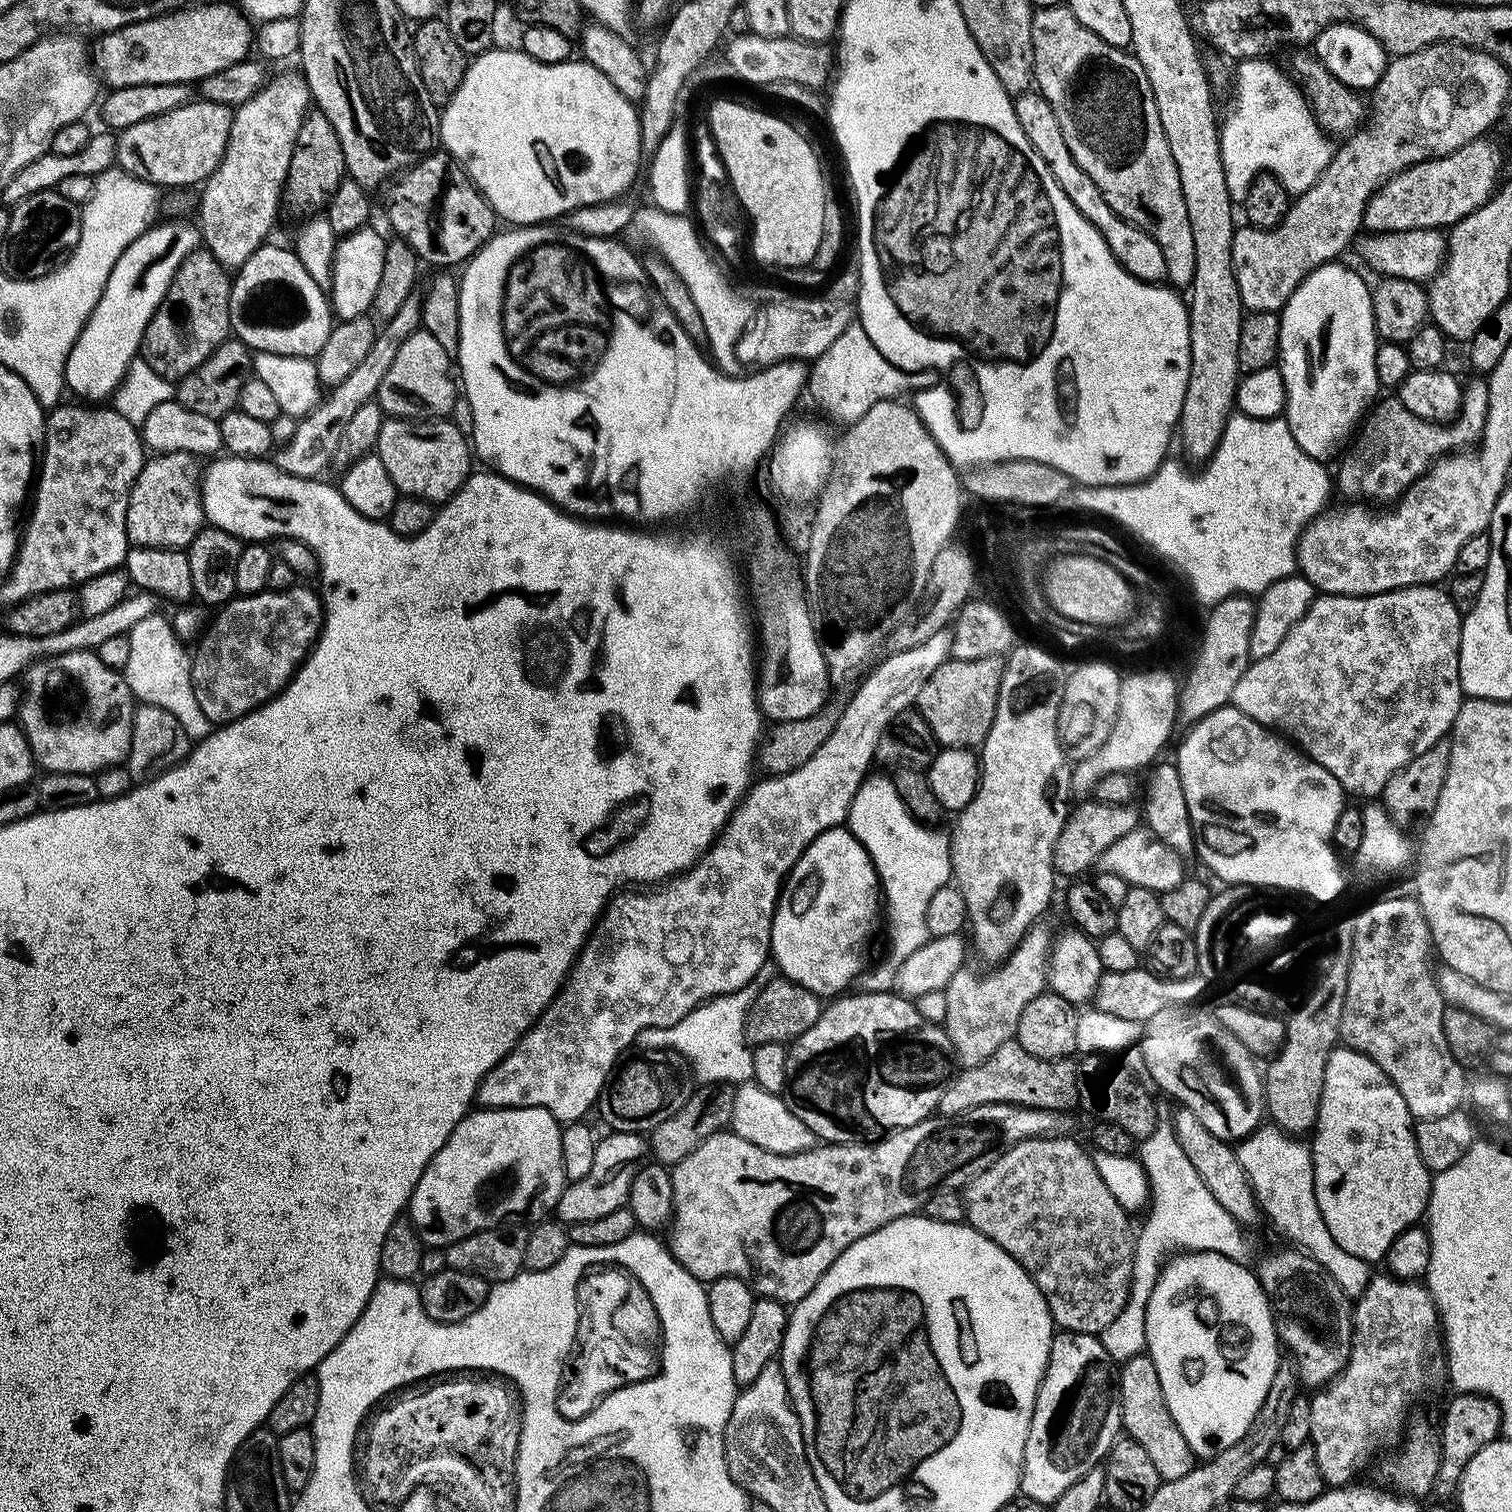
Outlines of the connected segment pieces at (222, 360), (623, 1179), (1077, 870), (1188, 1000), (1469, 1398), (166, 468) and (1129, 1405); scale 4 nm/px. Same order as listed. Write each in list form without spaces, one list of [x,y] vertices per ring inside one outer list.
[[[229,338],[216,347],[190,374],[186,374],[178,381],[174,388],[174,399],[186,410],[194,410],[194,414],[206,414],[206,418],[219,421],[221,416],[233,411],[239,405],[242,386],[246,386],[252,371],[253,353],[240,338]]]
[[[609,1131],[607,1135],[601,1135],[596,1141],[594,1166],[586,1173],[586,1178],[571,1181],[558,1198],[554,1216],[565,1226],[578,1222],[594,1222],[594,1218],[603,1218],[628,1203],[632,1180],[638,1165],[644,1160],[643,1156],[649,1155],[650,1144],[639,1132]]]
[[[1089,799],[1089,804],[1081,808],[1073,807],[1068,813],[1068,821],[1062,826],[1062,834],[1058,834],[1058,842],[1054,846],[1054,858],[1052,867],[1061,877],[1080,878],[1085,875],[1088,867],[1099,861],[1102,853],[1118,838],[1126,838],[1130,830],[1134,830],[1141,823],[1142,816],[1139,811],[1135,812],[1132,804],[1101,804],[1099,800]]]
[[[1144,966],[1119,974],[1104,971],[1100,975],[1100,985],[1096,988],[1094,1008],[1095,1011],[1114,1014],[1117,1018],[1126,1018],[1129,1022],[1143,1025],[1150,1018],[1154,1018],[1158,1010],[1195,1005],[1195,1000],[1202,999],[1207,988],[1210,988],[1209,981],[1200,974],[1186,978],[1166,978],[1155,976]]]
[[[1456,1392],[1453,1400],[1444,1408],[1444,1417],[1438,1424],[1440,1438],[1440,1461],[1436,1475],[1435,1495],[1440,1498],[1456,1496],[1456,1488],[1460,1485],[1462,1470],[1466,1470],[1466,1462],[1482,1450],[1491,1440],[1500,1436],[1500,1411],[1490,1397],[1479,1396],[1477,1392]]]
[[[165,452],[145,459],[142,470],[130,490],[130,502],[126,506],[126,534],[129,545],[138,548],[187,549],[190,542],[205,527],[204,507],[200,497],[202,468],[197,457],[188,452]]]
[[[1141,1354],[1123,1361],[1118,1375],[1120,1423],[1127,1439],[1138,1442],[1138,1446],[1146,1449],[1151,1464],[1158,1469],[1161,1481],[1182,1478],[1182,1474],[1190,1474],[1190,1470],[1198,1463],[1198,1457],[1190,1450],[1186,1438],[1182,1438],[1182,1430],[1178,1430],[1178,1422],[1174,1422],[1170,1414],[1170,1406],[1166,1406],[1162,1382],[1158,1378],[1158,1370],[1152,1357]]]

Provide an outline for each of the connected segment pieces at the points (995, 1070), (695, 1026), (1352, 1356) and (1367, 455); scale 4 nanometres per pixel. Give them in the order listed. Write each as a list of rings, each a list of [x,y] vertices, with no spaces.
[[[1014,1038],[1008,1040],[986,1062],[969,1068],[961,1067],[953,1075],[952,1081],[942,1090],[941,1116],[957,1116],[966,1110],[974,1110],[987,1104],[1017,1104],[1023,1108],[1041,1108],[1055,1112],[1068,1112],[1077,1107],[1080,1095],[1078,1068],[1071,1059],[1043,1060],[1034,1058],[1027,1050],[1022,1050]]]
[[[749,986],[739,988],[737,992],[715,996],[705,1004],[697,1004],[670,1026],[642,1030],[639,1043],[649,1048],[667,1048],[679,1052],[690,1065],[697,1081],[733,1086],[751,1081],[752,1048],[748,1038],[748,1011],[756,1001],[756,993],[757,989]]]
[[[1381,1274],[1381,1276],[1373,1275],[1368,1281],[1366,1290],[1362,1290],[1362,1294],[1355,1297],[1352,1304],[1352,1345],[1350,1346],[1350,1354],[1348,1355],[1346,1366],[1335,1378],[1328,1381],[1323,1388],[1319,1389],[1310,1400],[1310,1434],[1308,1435],[1308,1439],[1314,1446],[1314,1454],[1318,1454],[1318,1467],[1322,1470],[1322,1478],[1325,1485],[1328,1488],[1342,1488],[1351,1485],[1359,1477],[1356,1475],[1359,1474],[1360,1468],[1367,1466],[1368,1459],[1375,1454],[1376,1448],[1388,1448],[1392,1443],[1395,1445],[1401,1439],[1401,1430],[1405,1427],[1406,1421],[1409,1419],[1409,1417],[1407,1418],[1408,1411],[1411,1410],[1412,1406],[1418,1403],[1427,1392],[1432,1392],[1440,1383],[1445,1383],[1445,1380],[1446,1356],[1442,1351],[1440,1318],[1436,1311],[1436,1303],[1432,1301],[1432,1295],[1428,1293],[1427,1287],[1423,1283],[1400,1280],[1396,1276],[1387,1274]]]
[[[1472,379],[1476,380],[1463,385],[1459,413],[1447,426],[1405,412],[1395,399],[1382,402],[1380,400],[1367,413],[1360,437],[1356,436],[1351,441],[1352,449],[1345,454],[1340,469],[1334,472],[1335,491],[1337,488],[1345,496],[1343,499],[1348,502],[1372,502],[1368,500],[1395,502],[1414,481],[1419,480],[1422,473],[1428,471],[1434,460],[1453,450],[1475,445],[1486,426],[1490,390],[1487,379]]]

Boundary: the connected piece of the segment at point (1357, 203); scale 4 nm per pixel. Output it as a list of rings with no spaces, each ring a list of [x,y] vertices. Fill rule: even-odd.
[[[1431,44],[1422,50],[1418,50],[1414,54],[1406,54],[1389,59],[1384,66],[1384,73],[1380,75],[1380,81],[1371,89],[1372,104],[1370,100],[1370,119],[1359,130],[1351,133],[1343,141],[1341,148],[1337,147],[1332,153],[1332,160],[1326,166],[1326,170],[1314,182],[1314,186],[1310,186],[1310,190],[1299,193],[1289,203],[1288,212],[1282,218],[1282,222],[1276,228],[1254,228],[1251,226],[1237,227],[1232,233],[1232,265],[1234,266],[1234,278],[1238,282],[1238,294],[1240,295],[1240,303],[1245,309],[1253,312],[1275,312],[1279,313],[1284,304],[1295,292],[1295,288],[1316,268],[1324,264],[1333,263],[1344,251],[1349,251],[1350,245],[1356,240],[1358,233],[1361,231],[1364,223],[1364,211],[1366,210],[1366,202],[1372,195],[1376,193],[1376,189],[1384,184],[1390,176],[1397,176],[1402,170],[1406,170],[1410,166],[1414,166],[1423,160],[1433,160],[1439,156],[1448,156],[1454,150],[1458,150],[1462,146],[1466,146],[1472,140],[1481,139],[1485,135],[1484,132],[1492,123],[1501,119],[1502,113],[1505,111],[1505,105],[1509,103],[1508,97],[1508,76],[1509,69],[1505,68],[1503,63],[1496,56],[1491,56],[1485,52],[1477,52],[1474,48],[1466,48],[1462,44]]]

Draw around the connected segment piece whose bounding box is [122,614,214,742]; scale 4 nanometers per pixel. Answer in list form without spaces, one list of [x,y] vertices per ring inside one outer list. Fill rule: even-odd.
[[[153,614],[142,618],[126,633],[130,642],[130,658],[122,673],[124,681],[130,686],[133,697],[140,704],[162,706],[162,710],[170,710],[174,718],[178,718],[182,730],[186,730],[189,740],[199,742],[205,740],[213,731],[213,724],[202,714],[198,706],[198,698],[194,698],[192,685],[192,661],[185,641],[176,637],[172,629],[171,619],[167,615]]]

